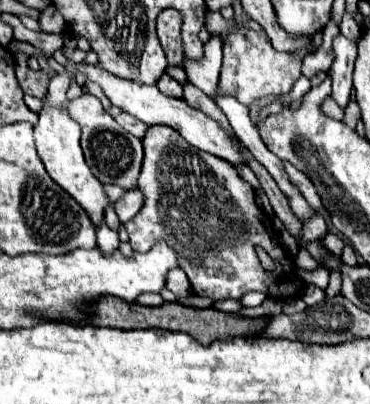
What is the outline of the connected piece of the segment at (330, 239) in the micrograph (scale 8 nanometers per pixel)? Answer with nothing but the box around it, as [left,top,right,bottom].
[324,233,344,256]

